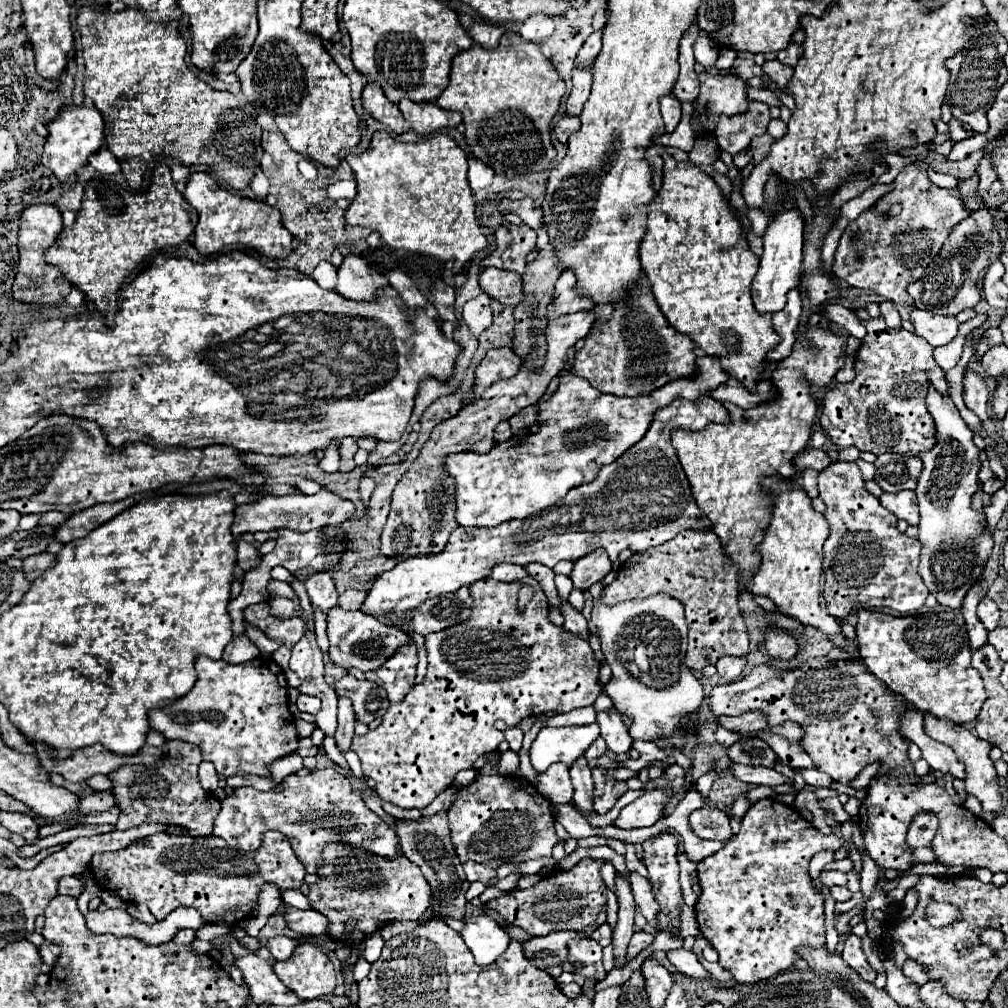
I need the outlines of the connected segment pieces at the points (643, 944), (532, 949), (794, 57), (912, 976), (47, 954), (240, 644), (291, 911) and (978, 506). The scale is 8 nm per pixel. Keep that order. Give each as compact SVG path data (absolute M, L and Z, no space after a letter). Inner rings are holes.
M636 931L636 933L632 935L630 945L628 945L628 961L630 961L632 957L636 957L642 949L646 949L652 941L654 941L654 935L650 935L650 933L646 933L646 931Z
M554 931L552 935L532 937L524 943L524 955L536 963L536 967L548 971L554 979L560 975L560 967L568 955L568 941L582 939L578 931Z
M790 43L784 51L780 51L778 53L778 59L782 61L782 63L786 63L786 65L790 65L790 67L794 67L796 65L796 61L798 61L798 57L800 57L800 51L802 51L802 45L798 45L798 43Z
M905 961L903 968L904 975L913 983L921 986L929 981L926 971L924 971L922 966L915 961Z
M44 941L44 945L40 947L40 953L42 953L44 963L46 963L46 965L53 966L58 959L58 955L60 955L60 949L58 949L56 945L52 945L52 943Z
M238 637L238 639L234 639L234 641L230 641L228 645L226 645L226 649L224 649L224 655L222 655L222 659L226 661L226 663L246 663L246 661L252 661L252 659L256 659L260 655L260 651L256 649L256 645L248 639L248 637Z
M288 907L284 911L284 919L286 925L300 933L300 935L308 935L308 937L322 937L322 939L332 939L330 935L330 921L326 915L322 915L320 911L308 909L308 911L300 911L294 907Z
M982 487L974 493L974 497L972 497L972 507L976 509L976 511L984 511L986 509L986 505L990 505L992 503L992 493L986 493Z

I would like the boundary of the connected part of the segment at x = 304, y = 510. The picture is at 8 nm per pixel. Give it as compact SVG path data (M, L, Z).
M322 489L316 495L284 495L284 497L262 495L260 501L240 505L240 507L236 507L234 513L236 513L236 517L232 523L232 535L238 537L244 531L256 533L256 531L282 529L282 527L292 527L298 531L310 531L310 529L318 529L324 525L340 525L356 513L356 507L352 501L340 499L336 493Z

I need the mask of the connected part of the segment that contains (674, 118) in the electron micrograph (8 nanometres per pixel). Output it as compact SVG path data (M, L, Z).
M666 95L664 99L660 99L660 113L666 125L666 131L672 133L676 129L676 125L680 123L680 101L674 95Z

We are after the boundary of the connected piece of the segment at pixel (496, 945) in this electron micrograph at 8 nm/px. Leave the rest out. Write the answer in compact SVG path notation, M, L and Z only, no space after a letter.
M480 915L466 921L466 927L462 929L462 939L476 957L478 965L490 965L494 963L510 943L508 933L490 917Z

